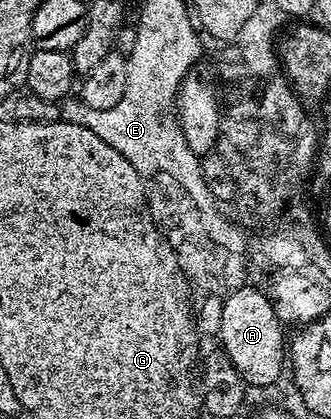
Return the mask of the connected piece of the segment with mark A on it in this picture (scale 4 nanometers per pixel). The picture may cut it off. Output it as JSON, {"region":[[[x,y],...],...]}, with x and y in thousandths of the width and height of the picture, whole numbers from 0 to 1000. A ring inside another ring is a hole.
{"region":[[[713,685],[683,699],[656,811],[674,838],[692,845],[704,874],[716,874],[716,883],[749,919],[761,928],[795,924],[804,928],[840,902],[861,871],[858,776],[837,759],[801,699],[779,687],[731,685]]]}

